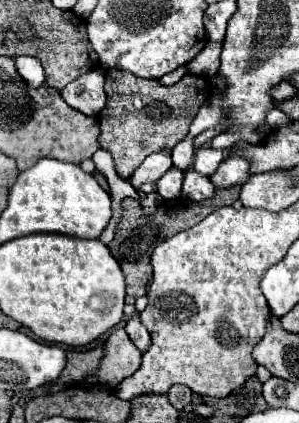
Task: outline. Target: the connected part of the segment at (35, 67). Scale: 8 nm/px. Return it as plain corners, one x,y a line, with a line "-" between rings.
20,55
16,57
16,67
18,67
18,73
26,79
26,83
30,87
40,87
40,83
44,81
44,69
42,69
42,63
32,57
32,55

